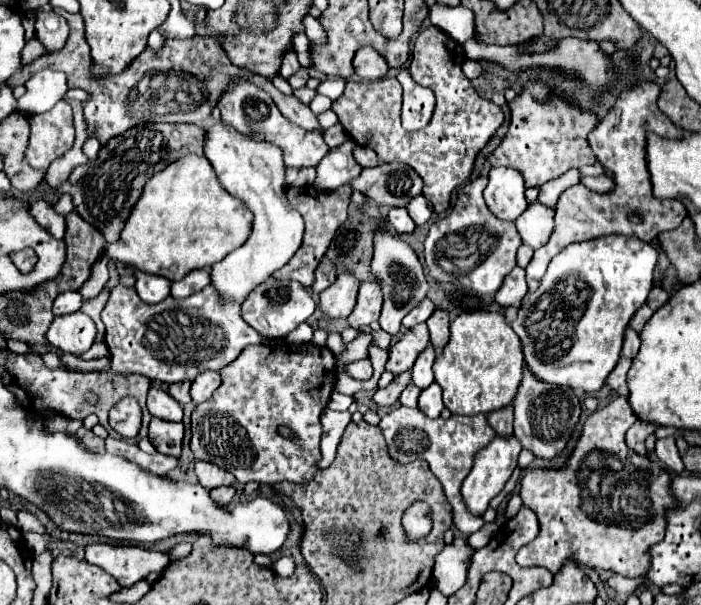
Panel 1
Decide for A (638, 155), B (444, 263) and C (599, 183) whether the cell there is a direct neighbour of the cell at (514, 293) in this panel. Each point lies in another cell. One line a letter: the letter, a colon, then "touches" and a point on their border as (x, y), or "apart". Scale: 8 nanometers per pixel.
A: touches (525, 280)
B: touches (503, 280)
C: apart

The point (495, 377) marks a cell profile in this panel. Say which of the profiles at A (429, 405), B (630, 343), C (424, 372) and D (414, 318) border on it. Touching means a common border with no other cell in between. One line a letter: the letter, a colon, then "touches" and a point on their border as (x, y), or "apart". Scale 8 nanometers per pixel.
A: touches (442, 392)
B: apart
C: touches (434, 361)
D: touches (430, 315)

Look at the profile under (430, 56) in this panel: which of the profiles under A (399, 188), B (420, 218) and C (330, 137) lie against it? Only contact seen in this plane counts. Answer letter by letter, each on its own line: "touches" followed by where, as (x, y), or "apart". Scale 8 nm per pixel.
A: touches (411, 167)
B: touches (429, 201)
C: touches (344, 130)

